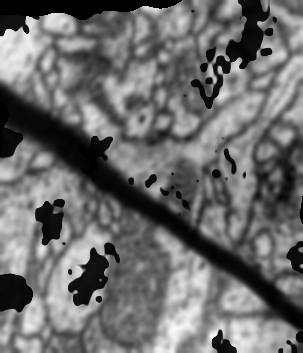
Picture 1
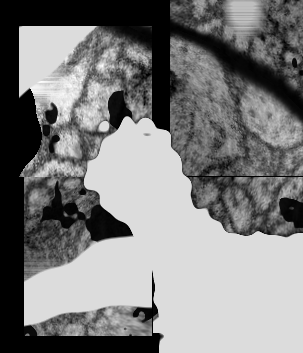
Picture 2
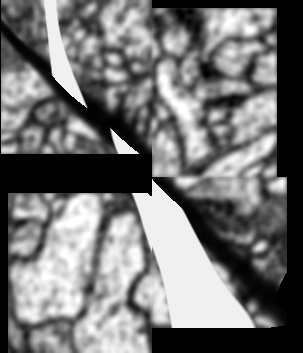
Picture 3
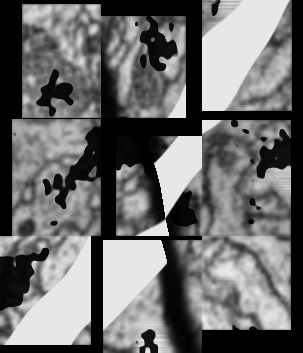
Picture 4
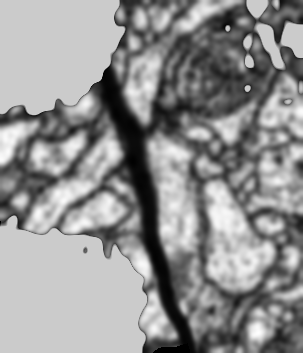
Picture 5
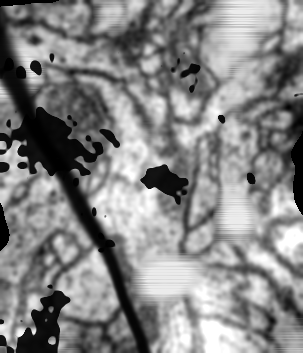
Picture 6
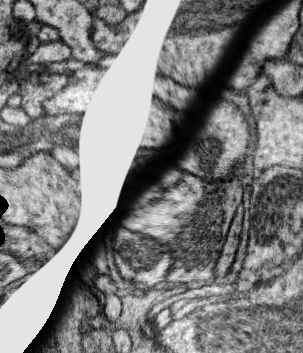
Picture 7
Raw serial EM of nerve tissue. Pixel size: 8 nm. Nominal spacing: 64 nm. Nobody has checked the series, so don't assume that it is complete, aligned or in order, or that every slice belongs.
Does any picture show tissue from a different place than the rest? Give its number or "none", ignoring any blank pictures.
7

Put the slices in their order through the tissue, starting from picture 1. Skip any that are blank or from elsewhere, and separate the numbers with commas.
1, 6, 4, 5, 2, 3

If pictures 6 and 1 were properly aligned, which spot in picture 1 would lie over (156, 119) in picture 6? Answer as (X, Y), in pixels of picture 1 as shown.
(149, 155)

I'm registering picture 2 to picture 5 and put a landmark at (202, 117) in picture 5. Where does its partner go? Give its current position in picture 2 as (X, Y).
(50, 326)

